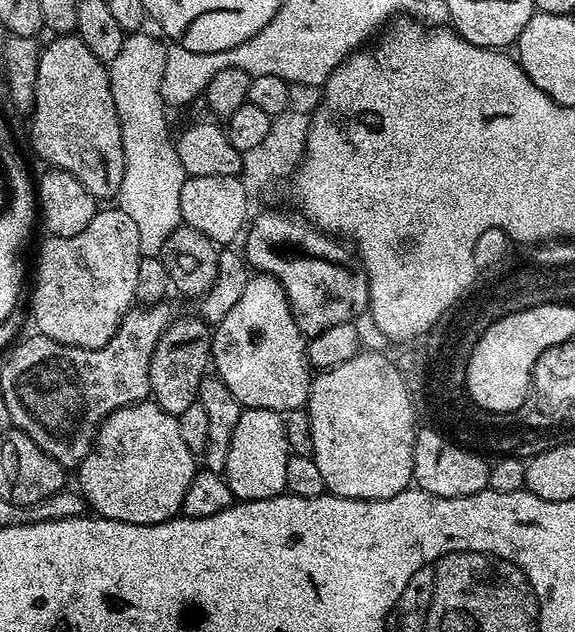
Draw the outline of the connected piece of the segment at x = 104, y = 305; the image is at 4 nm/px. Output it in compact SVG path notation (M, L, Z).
M109 205L106 209L99 209L91 217L91 221L87 221L87 229L82 229L79 233L75 233L75 237L59 237L58 235L49 235L46 243L42 245L41 252L37 255L37 284L33 287L33 307L31 303L31 319L37 322L36 330L42 335L46 335L48 339L54 339L60 343L66 343L72 347L82 347L83 349L99 349L103 345L107 345L107 341L111 341L111 337L115 337L115 333L120 329L123 320L130 314L131 308L134 306L137 294L135 293L135 281L139 277L139 265L142 261L141 242L139 241L139 225L135 225L135 221L131 221L131 217L127 217L127 213L123 213L120 206Z

